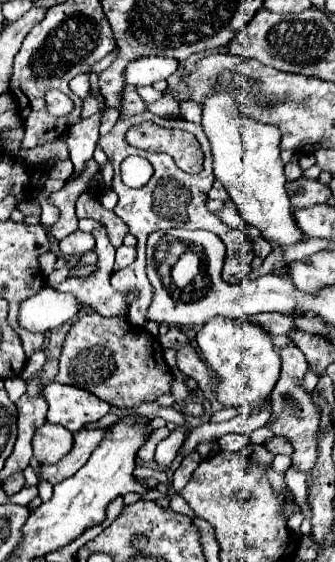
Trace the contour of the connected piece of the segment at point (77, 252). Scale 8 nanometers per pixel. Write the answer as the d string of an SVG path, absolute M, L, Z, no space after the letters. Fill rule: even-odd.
M75 230L73 234L69 234L67 238L63 238L59 242L61 254L69 256L69 258L81 256L81 254L93 250L93 248L95 248L95 238L89 232L81 232L81 230Z

